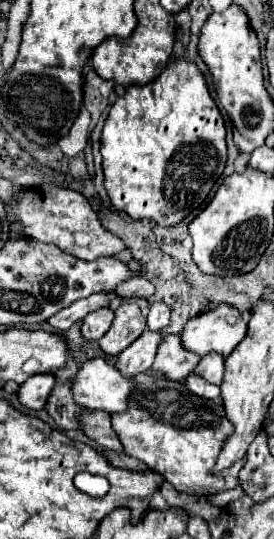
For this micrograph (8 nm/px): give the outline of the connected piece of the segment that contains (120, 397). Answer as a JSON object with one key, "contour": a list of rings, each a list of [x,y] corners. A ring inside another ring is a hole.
{"contour":[[[92,358],[72,376],[70,388],[78,406],[114,414],[126,410],[128,396],[134,386],[132,380],[124,378],[104,358]]]}

